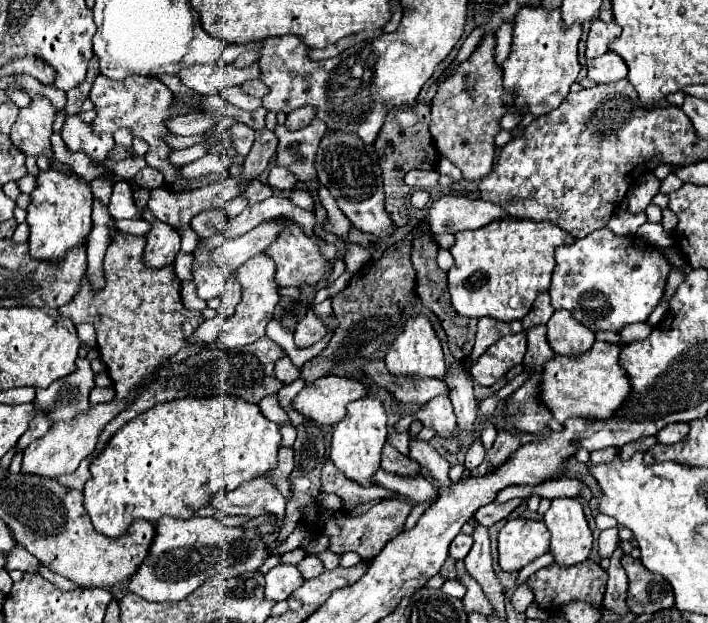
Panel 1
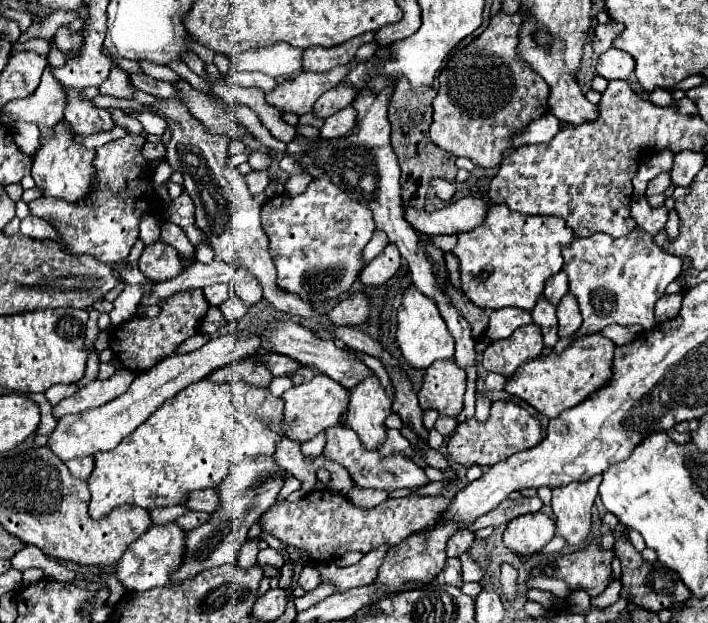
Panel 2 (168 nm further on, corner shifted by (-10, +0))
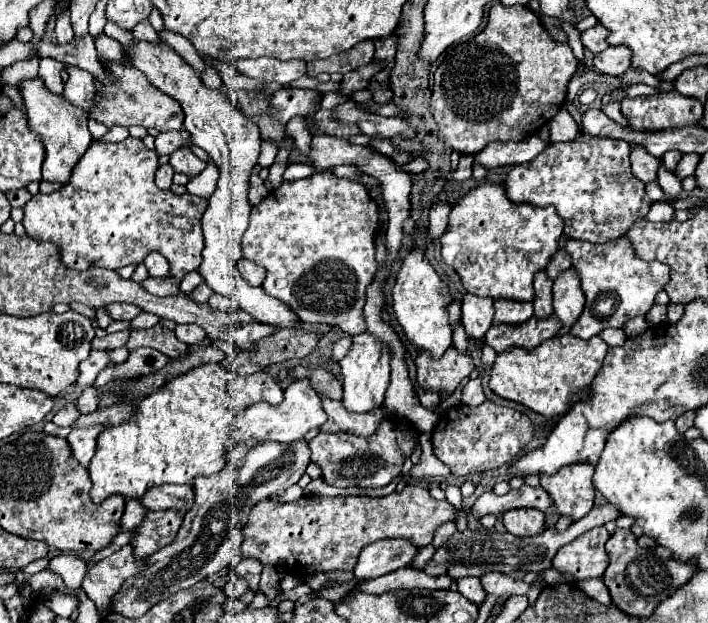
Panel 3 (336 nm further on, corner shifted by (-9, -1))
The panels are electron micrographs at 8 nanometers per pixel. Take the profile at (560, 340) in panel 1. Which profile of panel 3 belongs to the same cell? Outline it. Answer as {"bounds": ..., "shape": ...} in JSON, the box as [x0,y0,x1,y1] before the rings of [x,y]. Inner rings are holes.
{"bounds":[554,267,584,327],"shape":[[[574,267],[554,279],[554,313],[564,327],[572,327],[584,309],[584,293]]]}

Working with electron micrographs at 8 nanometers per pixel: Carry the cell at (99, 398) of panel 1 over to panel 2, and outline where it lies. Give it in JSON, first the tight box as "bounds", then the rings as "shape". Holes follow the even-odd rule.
{"bounds":[53,368,135,418],"shape":[[[121,368],[109,380],[95,380],[95,382],[83,386],[81,390],[77,390],[71,398],[61,400],[53,408],[53,416],[61,418],[65,414],[77,414],[77,412],[83,412],[87,408],[103,406],[103,404],[115,400],[117,396],[125,394],[129,384],[133,382],[133,378],[135,378],[133,372],[127,372],[127,368]]]}

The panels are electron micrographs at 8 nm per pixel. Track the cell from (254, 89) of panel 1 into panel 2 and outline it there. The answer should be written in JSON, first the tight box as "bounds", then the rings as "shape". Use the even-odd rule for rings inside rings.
{"bounds":[265,66,347,116],"shape":[[[335,66],[329,72],[315,74],[315,72],[301,72],[293,80],[285,84],[277,84],[271,92],[267,92],[265,100],[279,110],[293,110],[297,116],[311,112],[315,100],[325,94],[327,90],[335,88],[347,74],[347,66]]]}

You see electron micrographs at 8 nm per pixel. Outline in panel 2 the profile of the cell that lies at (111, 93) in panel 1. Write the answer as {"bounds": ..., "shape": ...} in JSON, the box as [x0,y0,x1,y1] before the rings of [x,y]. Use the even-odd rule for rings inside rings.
{"bounds":[99,66,137,100],"shape":[[[113,66],[109,78],[99,86],[99,94],[113,96],[113,98],[131,100],[135,92],[137,92],[137,88],[133,86],[131,76],[123,68],[119,68],[119,66]]]}

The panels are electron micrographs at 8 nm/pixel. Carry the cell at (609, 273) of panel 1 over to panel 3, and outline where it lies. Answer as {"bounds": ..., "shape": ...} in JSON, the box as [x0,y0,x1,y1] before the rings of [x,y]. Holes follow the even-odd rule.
{"bounds":[566,237,670,339],"shape":[[[628,237],[610,241],[606,245],[594,245],[586,241],[570,239],[566,251],[572,257],[572,265],[582,279],[586,295],[586,307],[570,333],[580,339],[590,339],[606,327],[624,327],[624,323],[636,315],[646,315],[654,305],[654,297],[670,281],[670,267],[658,261],[644,261],[634,255]]]}

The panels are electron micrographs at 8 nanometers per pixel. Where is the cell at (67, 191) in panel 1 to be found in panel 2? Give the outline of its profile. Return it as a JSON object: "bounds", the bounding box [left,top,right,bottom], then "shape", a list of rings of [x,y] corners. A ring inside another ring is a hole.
{"bounds":[31,122,99,204],"shape":[[[61,122],[55,126],[55,138],[41,138],[41,148],[35,154],[31,176],[35,180],[35,186],[43,192],[43,196],[61,198],[69,204],[77,204],[89,192],[93,194],[99,186],[93,160],[95,160],[95,150],[87,150],[75,144],[67,134],[67,124]]]}

